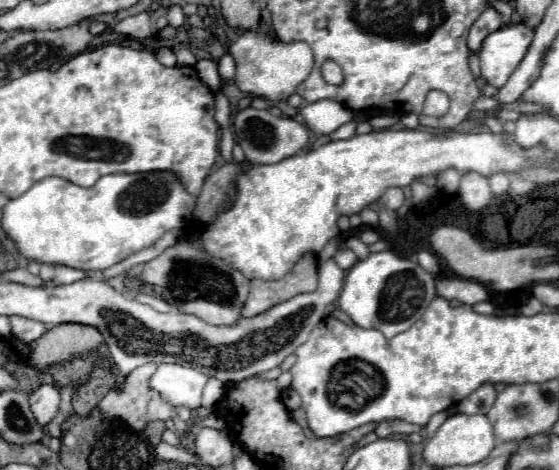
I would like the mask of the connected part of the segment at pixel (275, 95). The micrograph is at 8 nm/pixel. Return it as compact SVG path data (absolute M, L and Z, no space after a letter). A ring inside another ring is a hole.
M261 24L261 30L257 34L243 32L227 48L227 54L231 54L237 64L235 86L249 96L259 96L269 102L285 102L291 94L295 94L297 86L313 70L313 54L305 42L291 42L291 44L273 42L267 36L265 24Z

